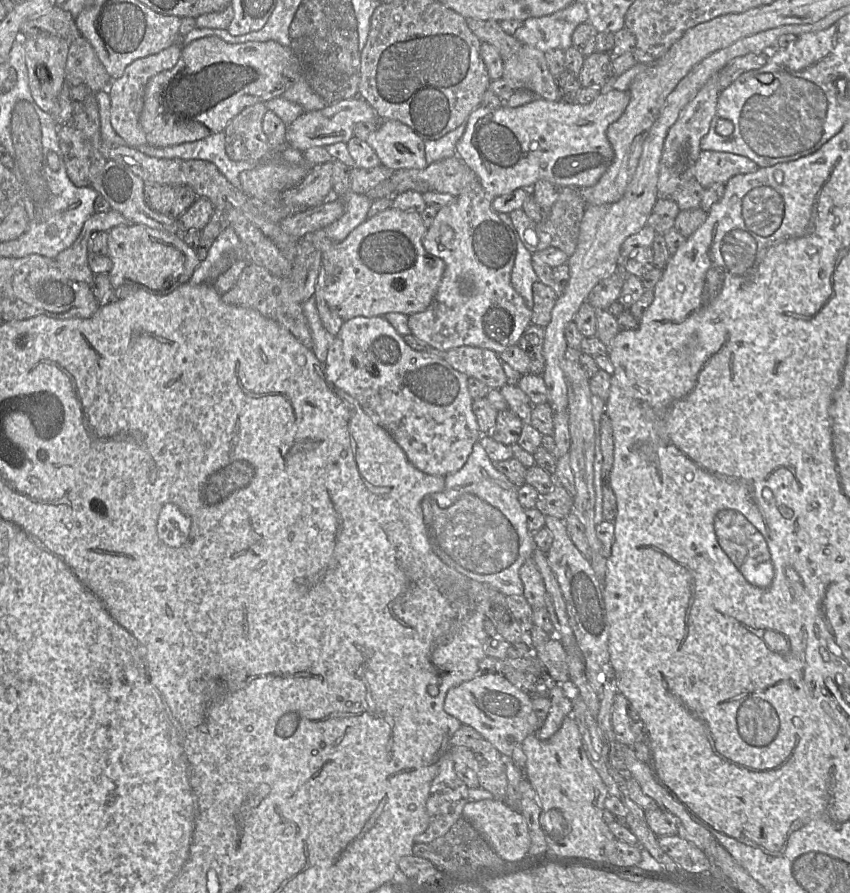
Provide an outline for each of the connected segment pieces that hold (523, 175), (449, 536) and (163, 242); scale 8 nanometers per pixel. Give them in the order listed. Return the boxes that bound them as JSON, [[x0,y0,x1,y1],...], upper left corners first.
[[456,89,630,198],[421,440,536,596],[108,223,200,294]]

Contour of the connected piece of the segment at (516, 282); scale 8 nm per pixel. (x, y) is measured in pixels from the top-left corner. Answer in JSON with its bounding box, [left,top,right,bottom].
[498,213,538,308]

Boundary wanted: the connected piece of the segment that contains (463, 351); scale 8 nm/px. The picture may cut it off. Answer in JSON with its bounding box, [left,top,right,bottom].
[443,346,507,389]

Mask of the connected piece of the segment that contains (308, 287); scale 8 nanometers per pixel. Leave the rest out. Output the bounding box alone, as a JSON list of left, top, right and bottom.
[221,237,321,349]

